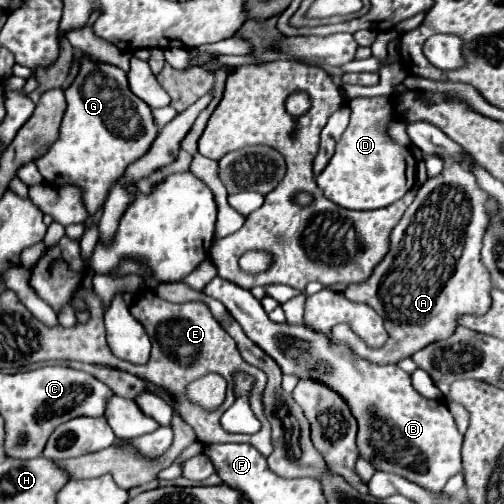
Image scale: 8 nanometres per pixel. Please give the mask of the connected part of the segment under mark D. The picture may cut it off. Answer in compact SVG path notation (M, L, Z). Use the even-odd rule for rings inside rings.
M390 96L376 98L352 98L348 100L352 110L350 124L336 144L336 152L330 158L322 174L316 176L318 188L324 196L348 210L378 210L400 200L416 184L416 158L408 146L400 146L388 134L394 120L394 106Z

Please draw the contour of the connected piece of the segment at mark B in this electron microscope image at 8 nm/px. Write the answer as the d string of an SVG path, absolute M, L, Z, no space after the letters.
M216 276L204 294L220 300L228 312L242 326L246 336L258 344L268 356L272 356L284 374L296 374L300 378L316 378L340 392L352 414L358 420L358 450L360 456L370 460L374 468L394 472L428 492L440 492L444 484L462 472L462 442L454 416L442 400L428 400L420 396L410 382L410 374L394 364L376 366L352 356L348 348L336 348L328 344L326 336L308 332L304 324L274 324L264 312L260 300L250 290L236 286L230 280Z

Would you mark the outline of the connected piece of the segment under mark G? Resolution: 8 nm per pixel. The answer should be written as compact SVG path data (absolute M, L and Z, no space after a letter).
M82 56L80 70L78 70L74 82L64 90L64 96L66 96L66 112L64 112L64 120L60 126L60 136L48 148L48 152L44 156L36 158L36 166L38 166L38 172L42 174L44 182L50 182L52 186L60 186L60 184L84 186L86 208L90 214L94 214L104 204L108 186L124 174L128 164L136 162L150 148L158 130L156 130L150 108L144 102L140 102L136 96L132 96L132 92L128 88L126 72L116 68L114 64L106 64L106 62L92 60L90 56Z

